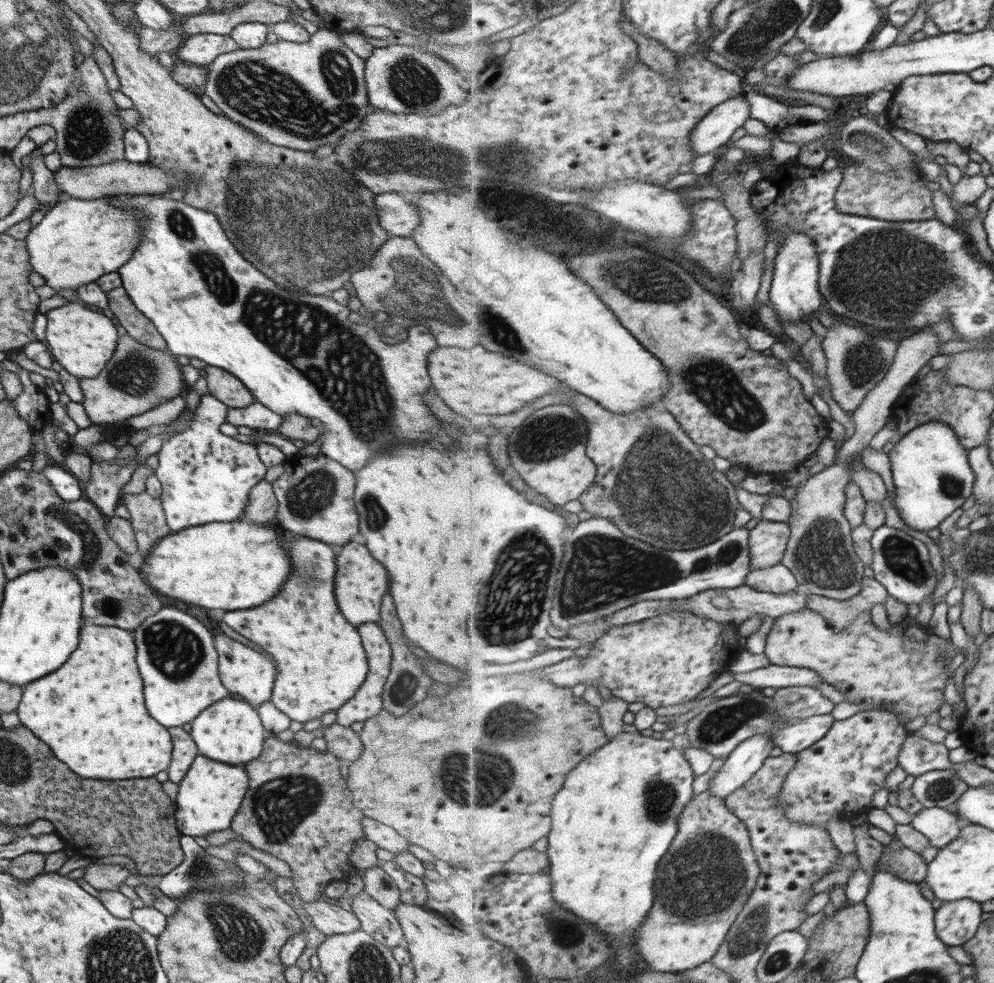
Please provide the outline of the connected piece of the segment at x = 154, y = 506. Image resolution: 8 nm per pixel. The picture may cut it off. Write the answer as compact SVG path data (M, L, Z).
M145 490L139 494L124 495L124 506L130 512L130 521L135 532L139 551L144 559L153 546L167 534L171 533L161 498L153 498Z

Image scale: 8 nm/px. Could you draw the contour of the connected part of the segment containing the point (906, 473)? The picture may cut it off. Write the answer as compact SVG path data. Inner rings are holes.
M923 422L906 436L898 438L888 454L898 492L896 506L908 526L927 532L934 530L975 494L977 474L970 464L971 454L960 440L950 423Z

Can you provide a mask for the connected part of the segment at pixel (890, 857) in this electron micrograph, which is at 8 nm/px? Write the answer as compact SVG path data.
M888 845L876 866L877 871L888 869L915 883L926 881L929 875L929 864L924 856L908 847L891 848Z

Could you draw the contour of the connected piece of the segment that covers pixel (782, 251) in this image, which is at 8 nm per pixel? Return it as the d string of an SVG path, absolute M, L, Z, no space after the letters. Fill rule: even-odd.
M794 232L779 248L770 292L771 301L782 319L793 323L807 320L826 303L821 290L821 258L816 240L804 232Z

